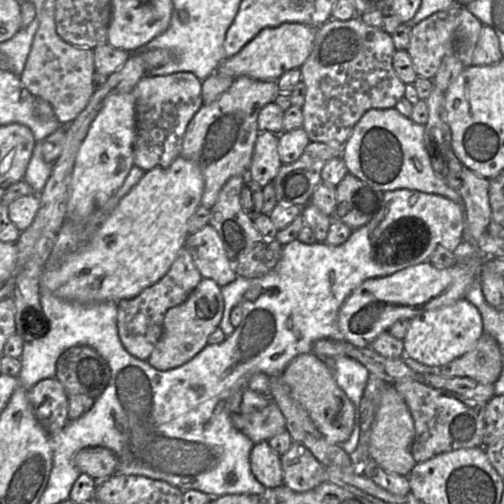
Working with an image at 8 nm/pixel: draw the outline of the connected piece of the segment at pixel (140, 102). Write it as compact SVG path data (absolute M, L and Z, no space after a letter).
M190 72L152 77L148 74L133 89L136 110L134 165L145 172L155 167L167 167L181 156L188 123L203 105L202 81Z

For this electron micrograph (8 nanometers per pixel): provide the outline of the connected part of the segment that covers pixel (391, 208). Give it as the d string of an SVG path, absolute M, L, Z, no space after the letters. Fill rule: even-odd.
M396 189L391 191L385 191L383 202L378 213L367 224L361 226L360 228L356 230L353 230L350 237L343 244L337 245L337 246L329 245L325 242L324 243L316 242L314 244L306 244L306 243L302 243L298 238L296 238L295 240L283 246L282 256L280 260L278 261L276 266L271 271L269 271L266 275L259 278L245 278L245 277L237 275L234 281L232 281L231 283L225 286L222 286L221 292L222 292L222 296L224 300L224 311L230 311L230 313L227 320L229 324L227 326L224 326L224 323L220 322L219 328L223 331L226 338L229 337L235 331L235 328L231 324L231 320L230 320L231 311L237 305L241 306L245 302L248 303L248 300L245 298L246 292L255 287L261 288L259 284L265 284L265 285L276 284L276 288L278 289L278 293L280 294L279 295L280 297L277 298L276 301L280 301L280 299L284 299L283 303L286 304L287 307L292 306L292 309L290 309L290 311L287 312L287 317L284 316L283 318L284 322L288 320L289 322L292 323L291 334L294 334L297 336L303 336L303 337L312 337L312 338L314 338L315 335L319 335L321 340L322 339L338 339L340 341L343 341L344 336L338 327L338 313L342 304L347 299L347 297L360 284L362 284L365 280L369 278L388 276L404 268L426 262L429 259L429 257L434 253L434 251L437 250L438 248L445 248L448 250L454 251L456 247L462 242L462 233L463 233L464 227L465 227L465 213L464 213L463 206L460 203L454 202L444 196L440 196L437 194L424 193L417 190Z

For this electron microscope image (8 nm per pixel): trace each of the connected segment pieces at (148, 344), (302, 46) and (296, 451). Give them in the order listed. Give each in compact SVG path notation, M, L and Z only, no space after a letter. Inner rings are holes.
M182 247L170 269L158 282L131 299L116 302L118 336L126 351L139 360L148 361L162 336L167 311L182 304L202 278L190 252L186 247Z
M283 23L265 28L237 54L225 58L214 73L238 78L249 76L263 81L277 81L291 69L300 68L309 57L317 28L302 23Z
M292 443L290 449L281 456L283 484L295 492L314 489L327 480L326 468L315 458L311 451L302 443Z

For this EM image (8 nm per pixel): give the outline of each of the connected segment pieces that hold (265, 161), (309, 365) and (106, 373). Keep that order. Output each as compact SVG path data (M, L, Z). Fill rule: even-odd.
M270 131L259 132L247 176L261 187L273 181L282 165L278 145L279 135Z
M312 353L300 354L290 361L280 376L328 442L341 444L349 439L355 425L356 409L338 386L334 373L325 360Z
M72 346L56 362L56 375L70 395L85 394L94 400L107 387L111 371L107 361L92 347Z

